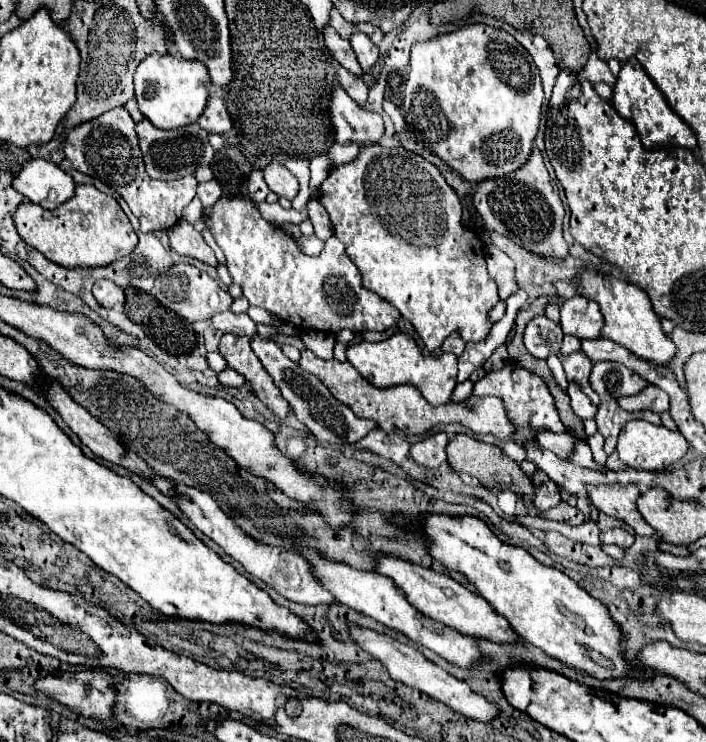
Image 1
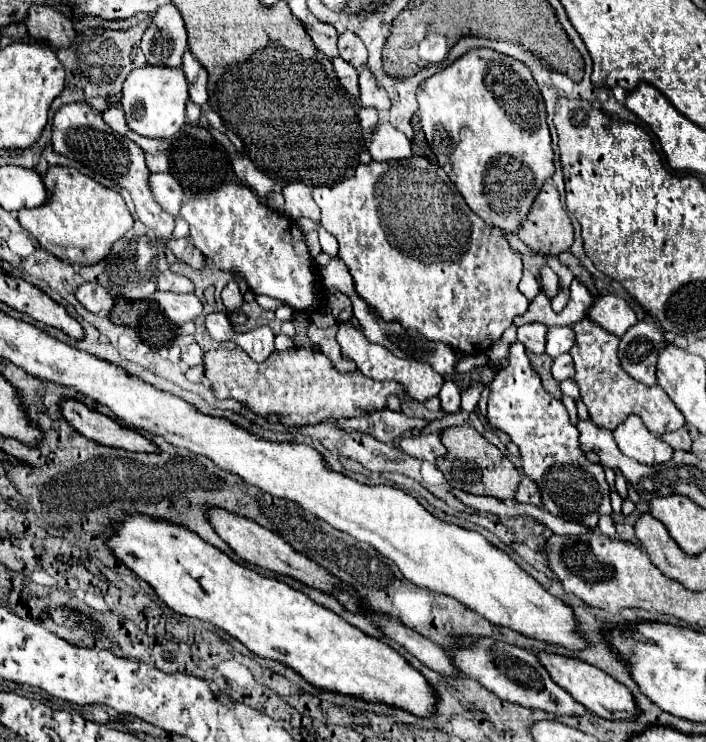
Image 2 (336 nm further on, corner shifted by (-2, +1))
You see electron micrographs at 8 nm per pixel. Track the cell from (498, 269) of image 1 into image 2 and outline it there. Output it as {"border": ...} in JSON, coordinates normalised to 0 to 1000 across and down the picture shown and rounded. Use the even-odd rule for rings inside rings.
{"border":[[[737,461],[722,464],[717,496],[703,501],[694,515],[688,563],[697,577],[717,582],[737,604],[739,633],[765,655],[768,679],[779,693],[844,712],[847,698],[867,690],[864,655],[856,650],[853,628],[833,623],[822,609],[819,577],[807,571],[799,544],[771,526]]]}

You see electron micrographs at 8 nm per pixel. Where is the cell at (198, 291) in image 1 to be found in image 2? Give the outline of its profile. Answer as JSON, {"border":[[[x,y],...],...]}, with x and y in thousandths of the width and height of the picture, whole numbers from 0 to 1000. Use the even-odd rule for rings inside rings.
{"border":[[[235,364],[235,367],[229,367],[229,369],[224,372],[224,391],[229,391],[229,394],[269,396],[269,394],[275,394],[275,383],[272,383],[272,377],[266,377],[266,375]]]}

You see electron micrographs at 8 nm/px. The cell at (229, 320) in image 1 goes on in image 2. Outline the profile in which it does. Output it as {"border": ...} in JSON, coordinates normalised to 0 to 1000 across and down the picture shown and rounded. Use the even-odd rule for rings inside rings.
{"border":[[[224,394],[221,407],[232,415],[235,426],[252,439],[263,434],[275,434],[286,423],[286,415],[289,415],[289,410],[275,396]]]}

